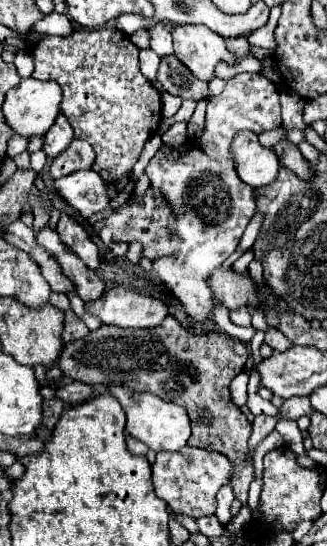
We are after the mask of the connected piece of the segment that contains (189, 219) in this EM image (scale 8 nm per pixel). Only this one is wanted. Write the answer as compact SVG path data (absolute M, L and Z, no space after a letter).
M240 73L226 81L220 95L208 99L202 137L190 139L180 147L162 145L146 167L150 183L162 191L172 207L168 227L180 237L180 243L176 245L178 255L156 259L154 275L196 323L206 323L210 319L214 307L210 277L226 257L236 251L238 241L256 211L254 187L242 183L234 173L230 157L232 137L242 129L262 133L280 125L278 87L262 77L262 73Z

